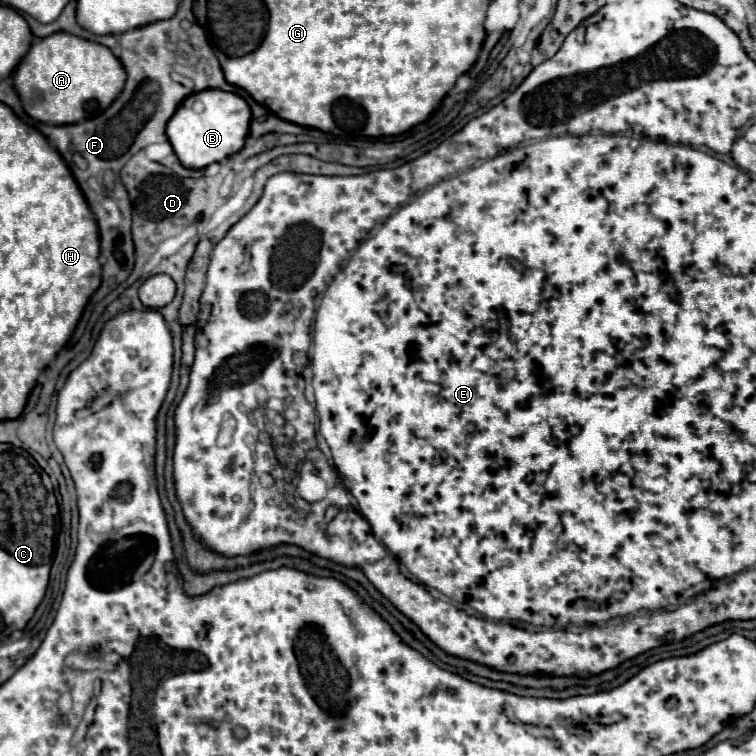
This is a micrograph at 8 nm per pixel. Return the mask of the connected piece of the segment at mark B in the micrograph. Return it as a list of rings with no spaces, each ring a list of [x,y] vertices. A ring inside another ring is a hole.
[[[202,90],[190,94],[180,104],[172,120],[166,124],[166,136],[184,168],[202,170],[242,150],[250,128],[250,118],[250,106],[238,94],[224,90]]]

